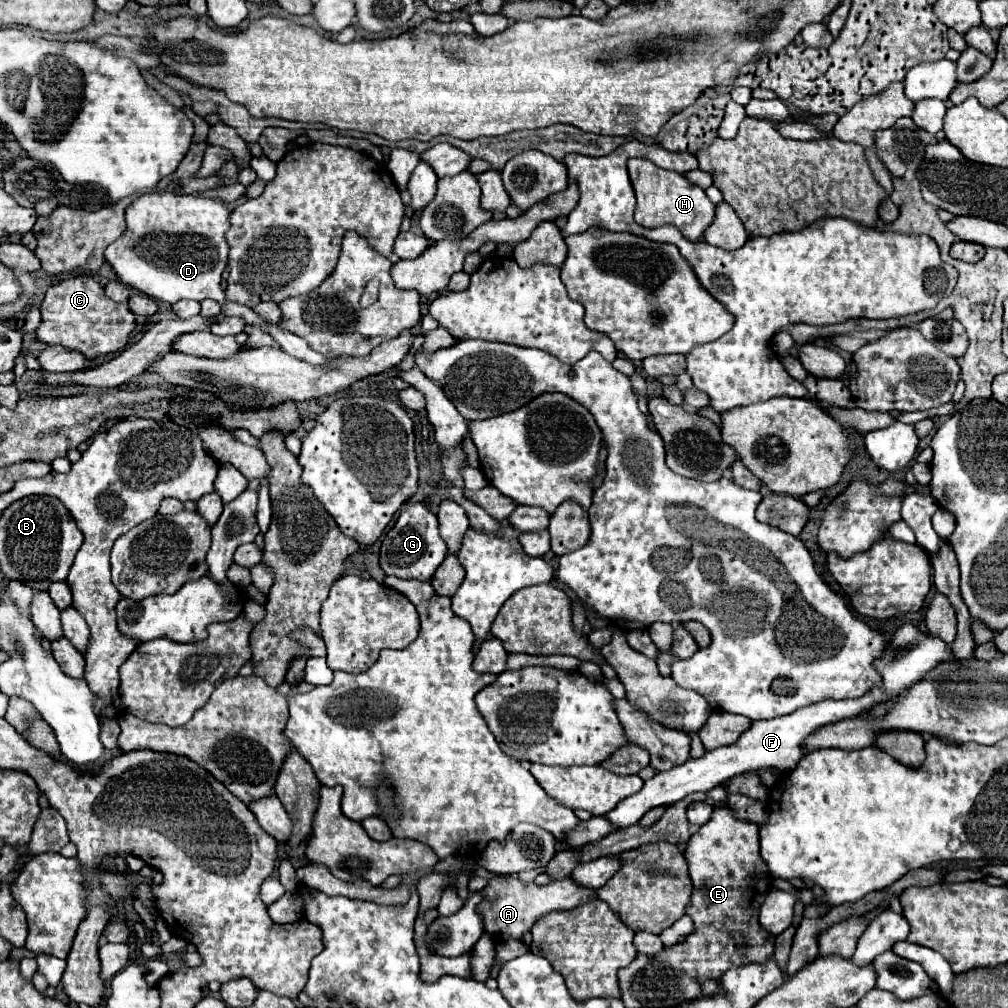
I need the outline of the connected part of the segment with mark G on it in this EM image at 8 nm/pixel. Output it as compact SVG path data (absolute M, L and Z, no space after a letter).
M424 504L406 506L396 524L388 530L380 546L380 566L384 574L396 578L414 578L414 580L432 580L436 568L444 562L448 548L438 532L436 514L432 514Z

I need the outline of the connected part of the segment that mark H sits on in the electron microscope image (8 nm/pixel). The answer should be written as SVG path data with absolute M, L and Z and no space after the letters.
M630 158L628 160L628 174L636 192L636 212L634 220L646 228L658 228L664 224L676 226L690 242L698 242L706 228L712 224L716 206L708 200L706 192L696 184L690 184L684 174L658 168L646 158Z

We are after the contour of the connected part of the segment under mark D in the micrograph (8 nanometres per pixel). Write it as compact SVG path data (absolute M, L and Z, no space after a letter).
M162 190L142 194L126 208L126 230L106 248L104 258L112 266L120 282L158 302L174 304L182 298L198 302L204 298L212 298L220 302L220 306L224 306L224 290L220 288L220 282L228 260L228 244L224 236L230 228L230 212L232 210L228 202L204 196L202 192L180 194L174 190Z

